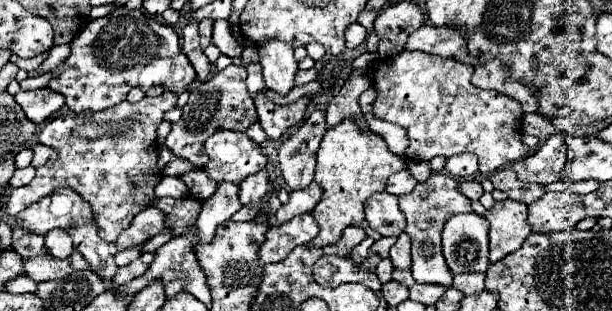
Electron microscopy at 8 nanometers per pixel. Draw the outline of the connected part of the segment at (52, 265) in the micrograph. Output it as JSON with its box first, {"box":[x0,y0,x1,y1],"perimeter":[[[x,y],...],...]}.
{"box":[24,253,88,281],"perimeter":[[[48,253],[24,261],[24,273],[34,281],[62,279],[78,269],[88,269],[88,263],[82,259],[82,255],[76,255],[76,253],[72,253],[66,261],[54,259]]]}

